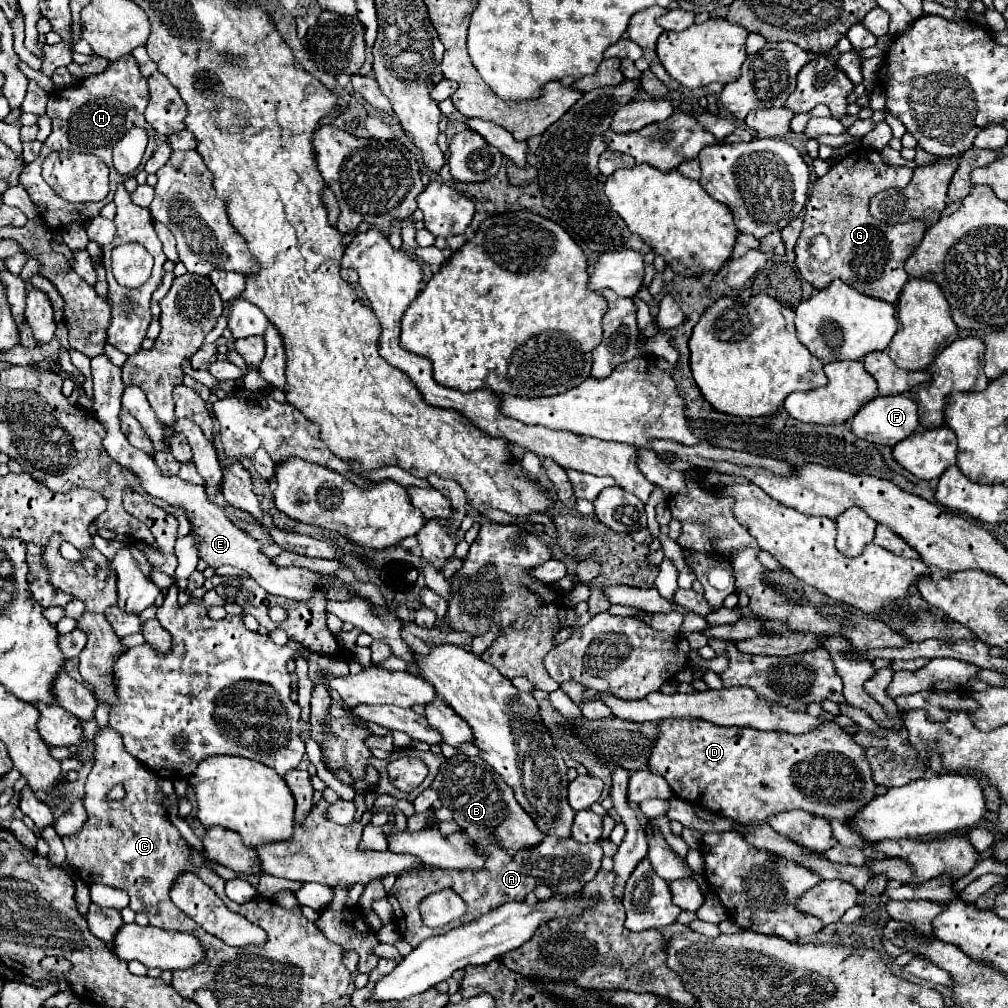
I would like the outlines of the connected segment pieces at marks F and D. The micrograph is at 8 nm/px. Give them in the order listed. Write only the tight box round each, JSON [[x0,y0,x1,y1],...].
[[851,395,919,445],[647,721,875,823]]

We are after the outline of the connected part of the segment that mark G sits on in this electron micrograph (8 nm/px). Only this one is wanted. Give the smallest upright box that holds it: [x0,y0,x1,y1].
[795,147,927,303]

